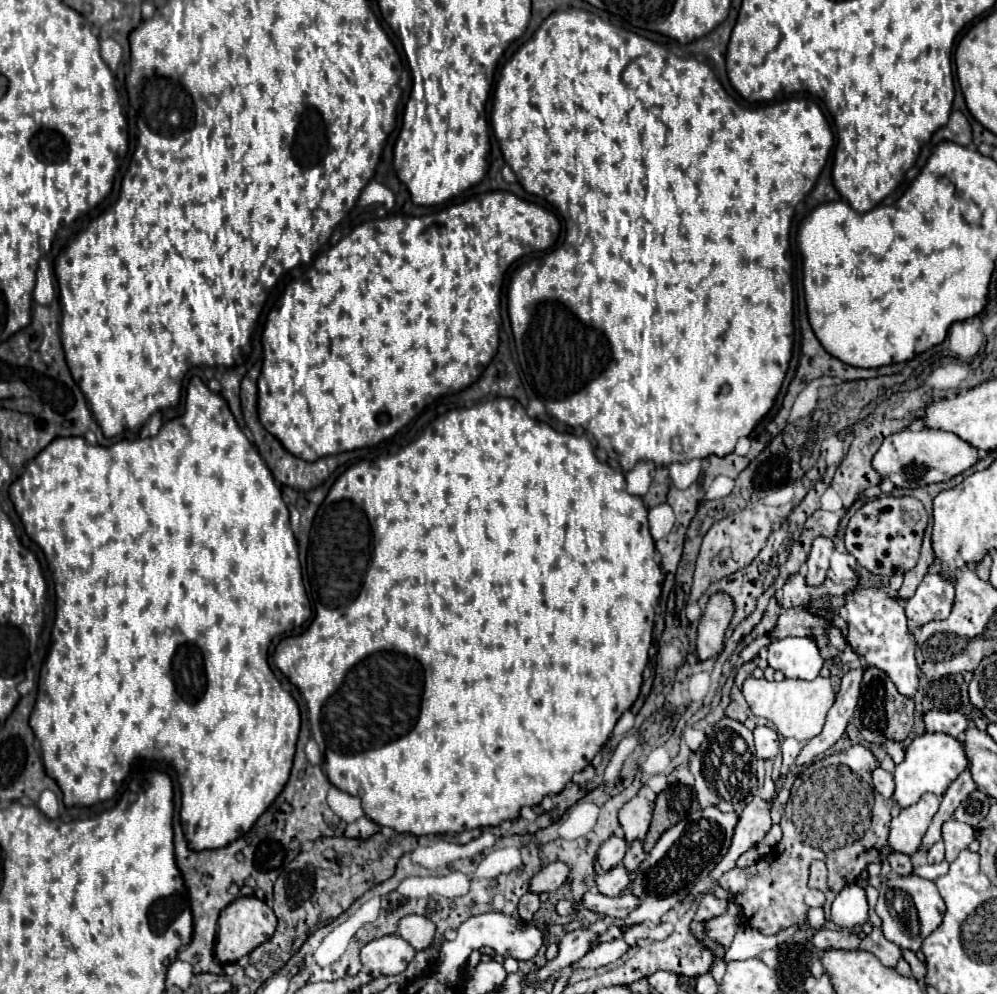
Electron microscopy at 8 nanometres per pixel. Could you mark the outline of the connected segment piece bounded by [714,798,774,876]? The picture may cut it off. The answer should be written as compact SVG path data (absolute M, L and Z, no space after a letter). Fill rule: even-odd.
M754 798L740 814L740 822L734 830L734 838L732 838L732 846L728 850L728 854L722 858L722 862L714 868L714 872L718 872L718 876L722 876L724 872L732 870L736 866L736 860L748 852L750 848L758 846L764 836L770 832L772 828L772 820L770 820L770 808L772 808L774 800L764 802L762 798Z

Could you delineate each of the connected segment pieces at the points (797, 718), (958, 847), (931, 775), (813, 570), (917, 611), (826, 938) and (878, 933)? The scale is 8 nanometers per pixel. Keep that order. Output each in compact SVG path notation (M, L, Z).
M750 676L744 682L742 694L752 708L752 714L774 722L776 732L782 738L796 738L798 742L808 742L822 732L824 722L826 722L826 714L836 700L836 692L830 684L830 678L822 678L822 676L814 678L812 682L788 680L788 678L784 678L782 682L774 682L774 680L768 682L764 678L756 680Z
M952 818L944 822L942 838L946 844L946 862L954 862L958 852L968 848L968 844L974 840L974 828Z
M926 732L912 740L912 744L906 748L906 760L896 766L894 770L894 802L898 802L902 808L916 804L922 794L932 792L936 796L942 796L950 782L968 766L966 752L962 748L962 742L954 736L946 736L940 732Z
M816 538L812 544L812 552L806 560L806 584L808 586L820 586L826 578L828 566L830 566L830 554L834 550L834 544L830 538Z
M930 572L924 576L916 594L906 602L908 632L914 634L930 620L946 620L954 606L954 584L940 574Z
M818 930L814 936L814 946L820 950L826 948L838 948L838 950L858 950L860 938L850 930Z
M874 928L872 934L870 934L870 938L872 938L872 942L874 942L874 944L872 944L872 954L874 954L884 966L892 966L892 968L894 968L896 962L898 962L898 958L902 956L902 950L900 950L894 942L886 940L880 928Z

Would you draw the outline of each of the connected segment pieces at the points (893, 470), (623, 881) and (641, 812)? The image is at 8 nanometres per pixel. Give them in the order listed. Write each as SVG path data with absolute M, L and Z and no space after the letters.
M924 428L920 432L902 430L898 434L888 436L882 442L880 450L874 454L872 466L882 474L882 478L892 480L892 484L896 484L898 488L918 488L948 482L956 474L962 474L964 470L978 464L978 460L980 460L978 450L966 444L956 434L936 428Z
M618 864L610 872L604 872L602 876L598 874L596 884L598 884L598 890L606 896L620 896L624 890L628 890L630 876L628 876L628 872L624 872L624 866Z
M642 786L640 792L622 806L620 810L620 826L624 828L624 838L628 846L634 840L644 840L646 832L652 822L652 810L654 810L654 800L656 794L648 788Z

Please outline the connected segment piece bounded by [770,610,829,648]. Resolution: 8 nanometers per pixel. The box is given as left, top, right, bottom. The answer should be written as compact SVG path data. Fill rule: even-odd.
M788 610L778 618L776 628L770 632L771 638L781 640L788 636L810 636L818 642L818 646L828 646L826 625L828 621L814 616L808 610Z

